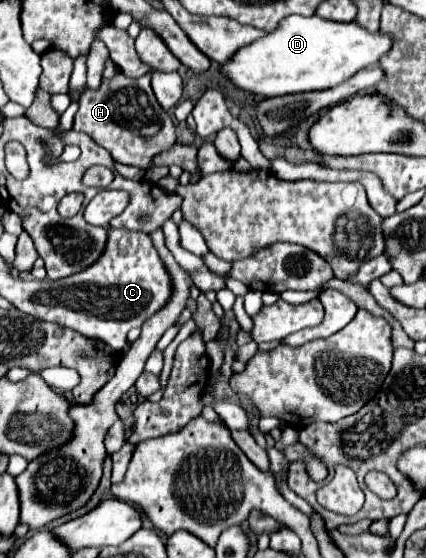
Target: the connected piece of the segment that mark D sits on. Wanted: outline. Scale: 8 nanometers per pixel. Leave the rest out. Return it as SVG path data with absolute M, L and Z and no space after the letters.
M291 16L285 18L279 26L279 30L267 34L259 42L253 42L251 46L245 46L231 58L231 62L223 64L223 74L241 90L261 96L285 96L285 94L301 94L301 92L315 92L315 90L329 90L351 76L355 76L359 70L365 70L369 66L379 64L381 56L385 56L393 46L391 34L383 34L381 30L369 32L357 22L333 22L319 16Z

